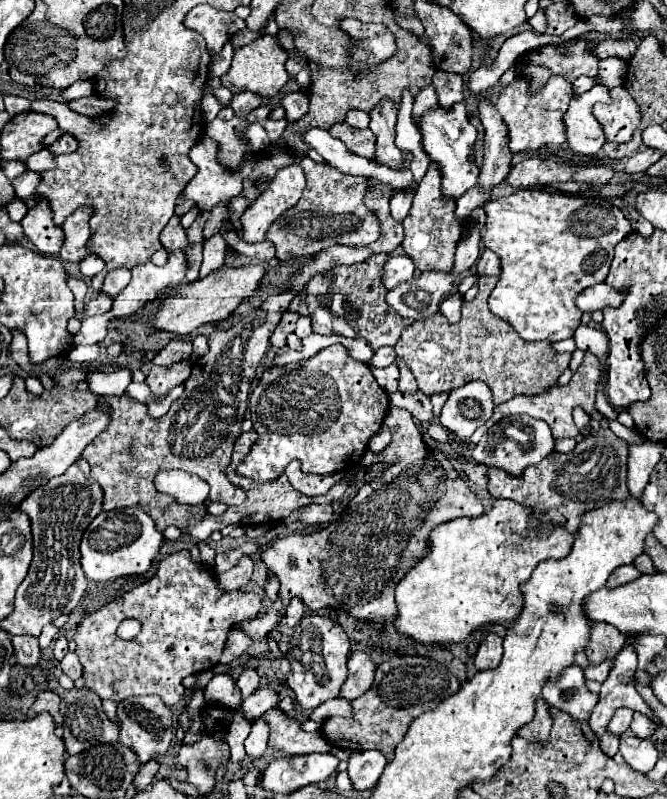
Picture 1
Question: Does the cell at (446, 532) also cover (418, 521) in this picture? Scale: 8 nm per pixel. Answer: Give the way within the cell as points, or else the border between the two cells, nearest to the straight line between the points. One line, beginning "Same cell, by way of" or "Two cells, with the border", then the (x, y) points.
Two cells, with the border (405, 575), (411, 567), (414, 567), (429, 552), (426, 540), (429, 533), (437, 525), (458, 519), (459, 517), (478, 517), (484, 511)

